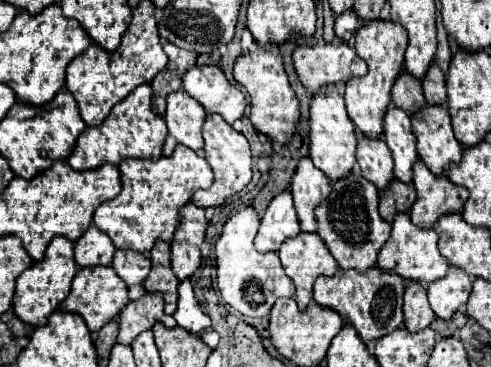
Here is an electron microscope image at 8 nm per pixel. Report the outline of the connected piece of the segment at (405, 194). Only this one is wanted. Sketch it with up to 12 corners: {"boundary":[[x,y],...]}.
{"boundary":[[393,180],[379,200],[379,214],[393,222],[395,214],[415,204],[415,186]]}

